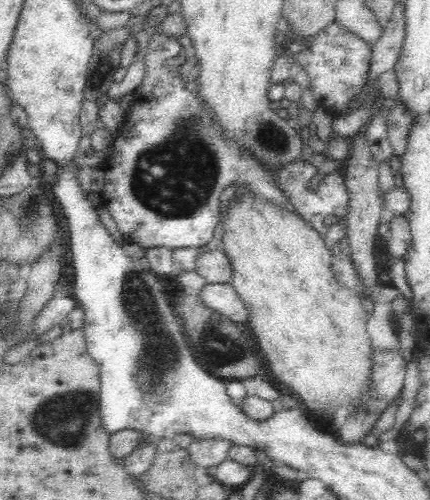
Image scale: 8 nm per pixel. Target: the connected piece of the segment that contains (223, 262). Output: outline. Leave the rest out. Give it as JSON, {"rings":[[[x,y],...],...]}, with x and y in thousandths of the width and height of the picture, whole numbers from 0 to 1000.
{"rings":[[[516,500],[465,506],[451,540],[486,568],[535,566],[542,550],[535,518]]]}

